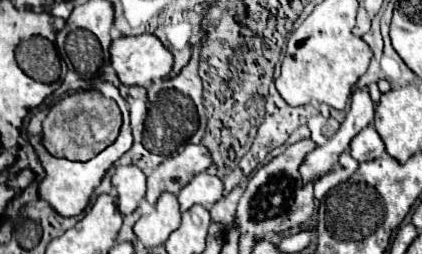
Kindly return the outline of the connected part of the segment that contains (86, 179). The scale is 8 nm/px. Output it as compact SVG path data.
M107 81L99 83L97 89L99 89L105 97L111 97L111 99L117 101L117 105L119 105L122 113L123 127L121 127L121 133L119 133L117 141L115 141L113 145L109 145L105 151L101 151L99 155L95 155L91 161L79 163L79 161L67 161L67 159L57 159L57 157L49 155L47 149L43 147L43 143L41 143L41 117L35 115L35 117L31 119L31 123L29 123L29 129L33 129L33 133L29 133L29 143L33 145L37 157L39 157L41 165L43 165L43 169L45 169L45 173L47 173L45 179L39 183L39 197L41 197L43 201L47 201L61 217L73 217L73 215L83 213L83 209L85 209L87 203L89 203L89 197L91 197L93 189L101 183L105 171L107 171L121 155L125 155L125 153L131 149L131 145L133 145L129 107L127 107L126 100L121 96L121 93L119 93L119 89L117 89L113 83L107 83Z

